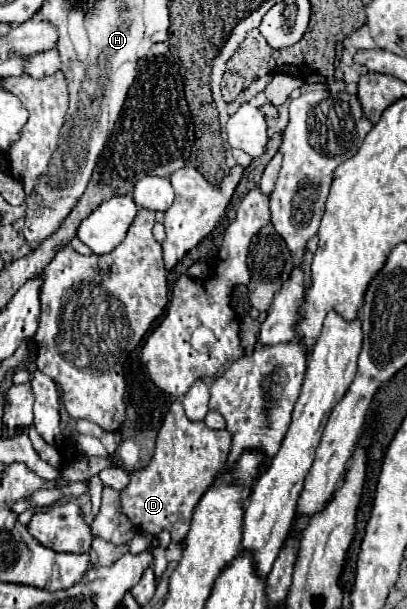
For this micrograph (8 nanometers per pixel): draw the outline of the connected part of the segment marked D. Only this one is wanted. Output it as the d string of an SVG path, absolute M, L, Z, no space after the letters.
M173 401L169 413L163 419L163 425L157 435L157 447L151 463L131 473L131 481L121 491L121 507L137 531L147 531L157 535L167 529L173 537L173 543L179 543L187 537L195 505L201 501L203 493L213 485L217 475L227 463L231 449L231 435L215 429L207 429L205 423L193 423L185 417L183 405Z

